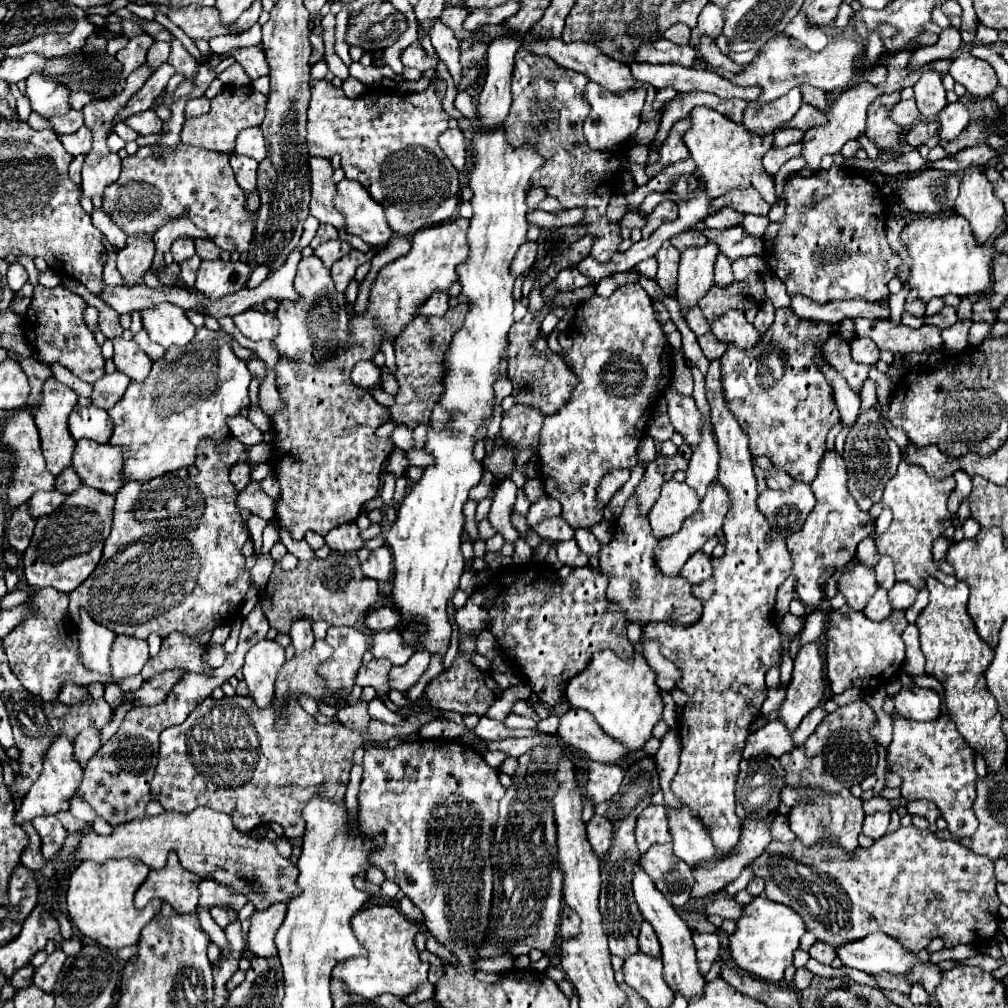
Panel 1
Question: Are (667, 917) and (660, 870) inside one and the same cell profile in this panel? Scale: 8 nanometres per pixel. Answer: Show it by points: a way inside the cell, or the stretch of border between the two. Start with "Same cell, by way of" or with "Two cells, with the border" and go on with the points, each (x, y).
Two cells, with the border (641, 861), (648, 875), (652, 876), (656, 887), (667, 896), (670, 903), (678, 911)

